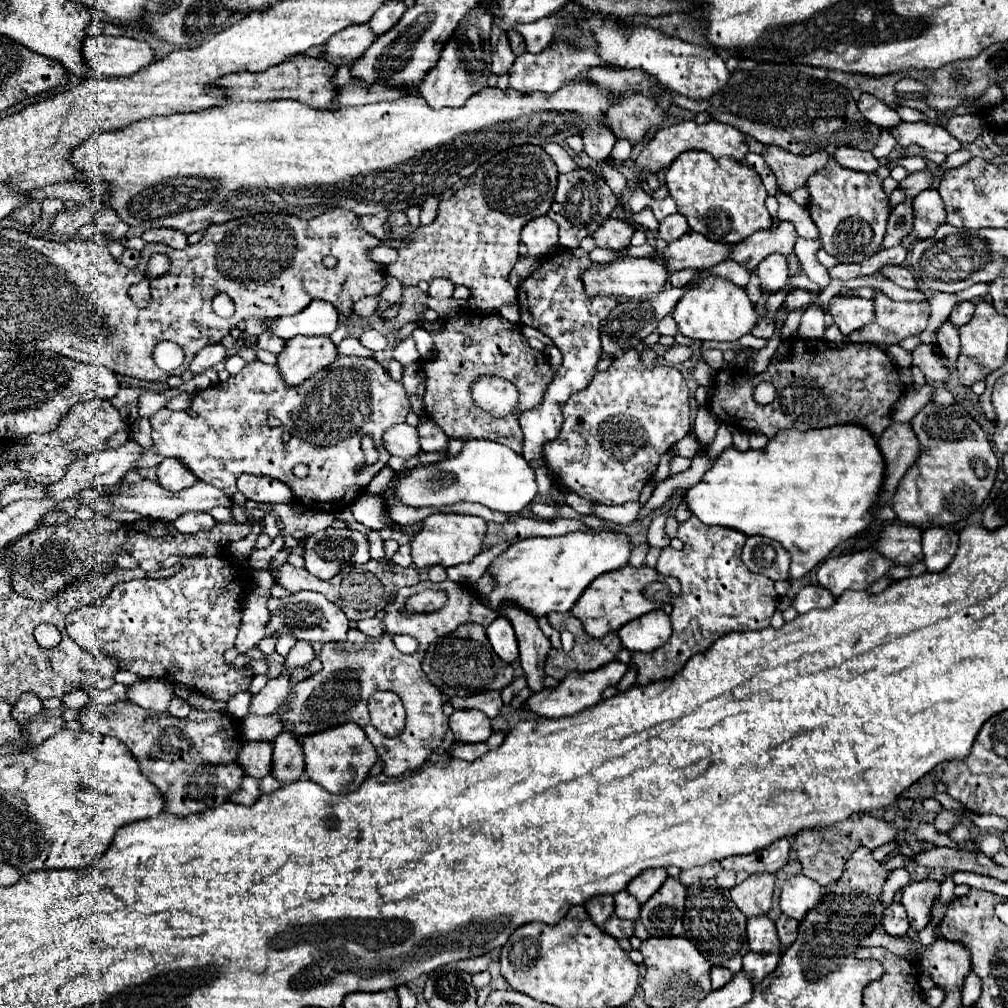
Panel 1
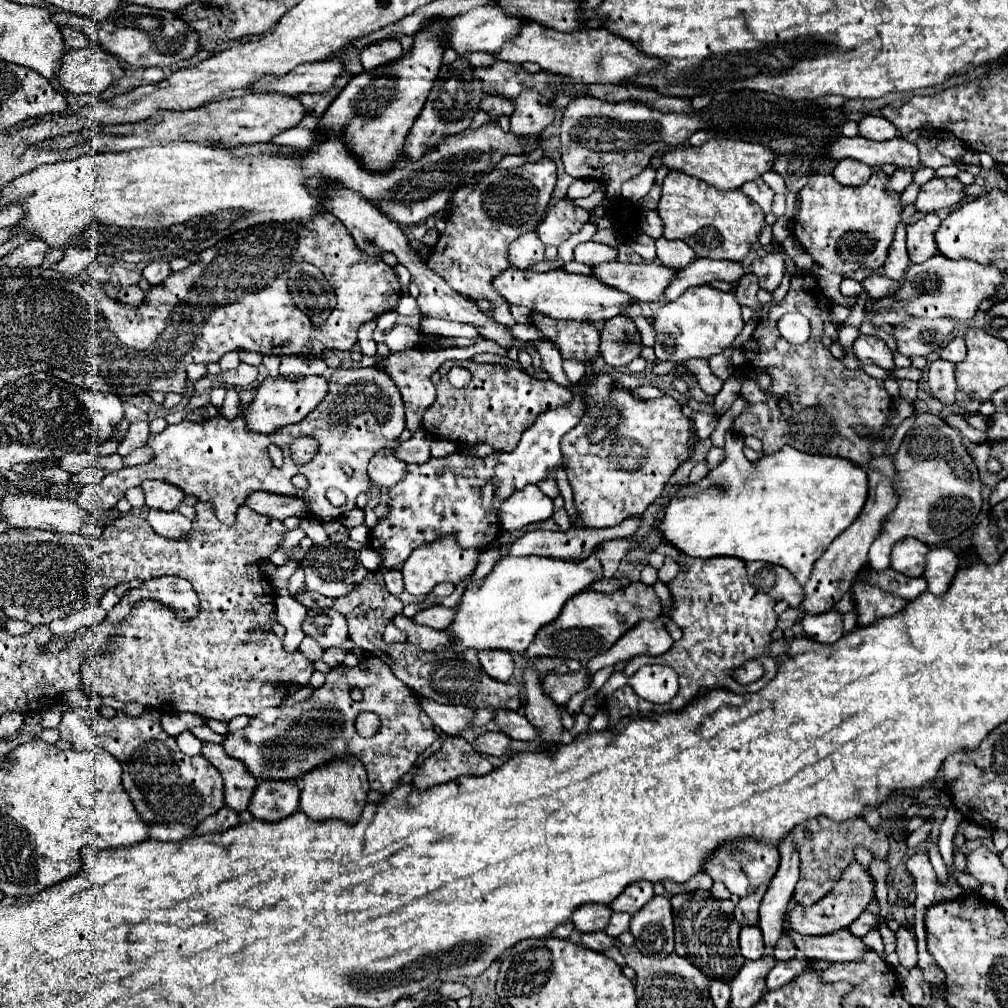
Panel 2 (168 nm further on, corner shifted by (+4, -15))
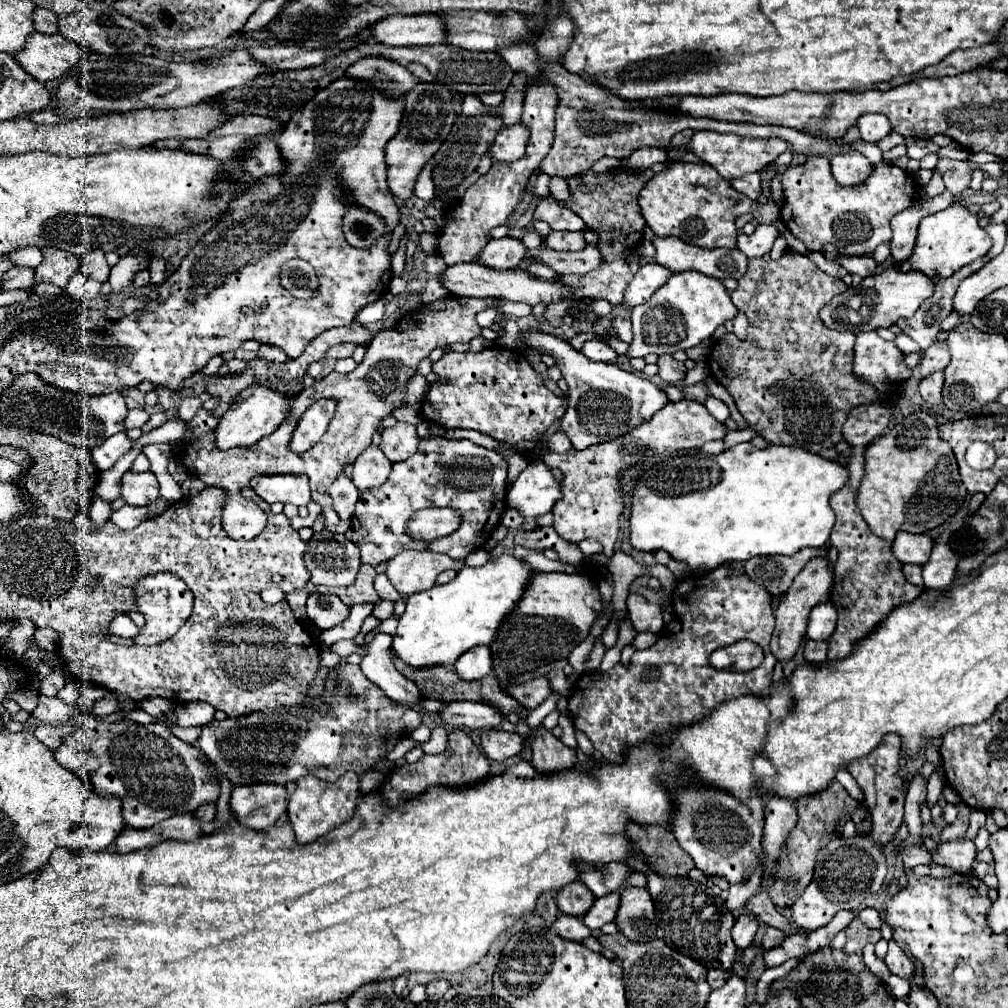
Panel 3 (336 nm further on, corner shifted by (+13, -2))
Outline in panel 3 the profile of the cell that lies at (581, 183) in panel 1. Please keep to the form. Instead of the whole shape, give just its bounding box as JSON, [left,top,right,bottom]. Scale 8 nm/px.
[534,194,586,230]

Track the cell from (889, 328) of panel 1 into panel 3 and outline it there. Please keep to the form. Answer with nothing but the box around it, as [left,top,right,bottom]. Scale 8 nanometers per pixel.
[896,258,986,350]

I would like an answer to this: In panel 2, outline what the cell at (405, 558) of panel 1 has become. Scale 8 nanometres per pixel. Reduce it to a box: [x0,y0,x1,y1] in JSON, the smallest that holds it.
[385,571,403,597]

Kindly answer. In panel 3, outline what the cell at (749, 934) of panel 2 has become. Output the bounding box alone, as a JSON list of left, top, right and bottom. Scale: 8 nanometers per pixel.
[732,914,758,948]

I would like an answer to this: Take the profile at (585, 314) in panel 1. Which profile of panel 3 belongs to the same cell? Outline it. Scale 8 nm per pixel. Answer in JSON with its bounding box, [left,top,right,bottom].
[352,436,508,566]

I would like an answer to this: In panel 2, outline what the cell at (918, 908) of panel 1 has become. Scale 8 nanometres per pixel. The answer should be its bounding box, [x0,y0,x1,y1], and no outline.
[897,927,917,969]

